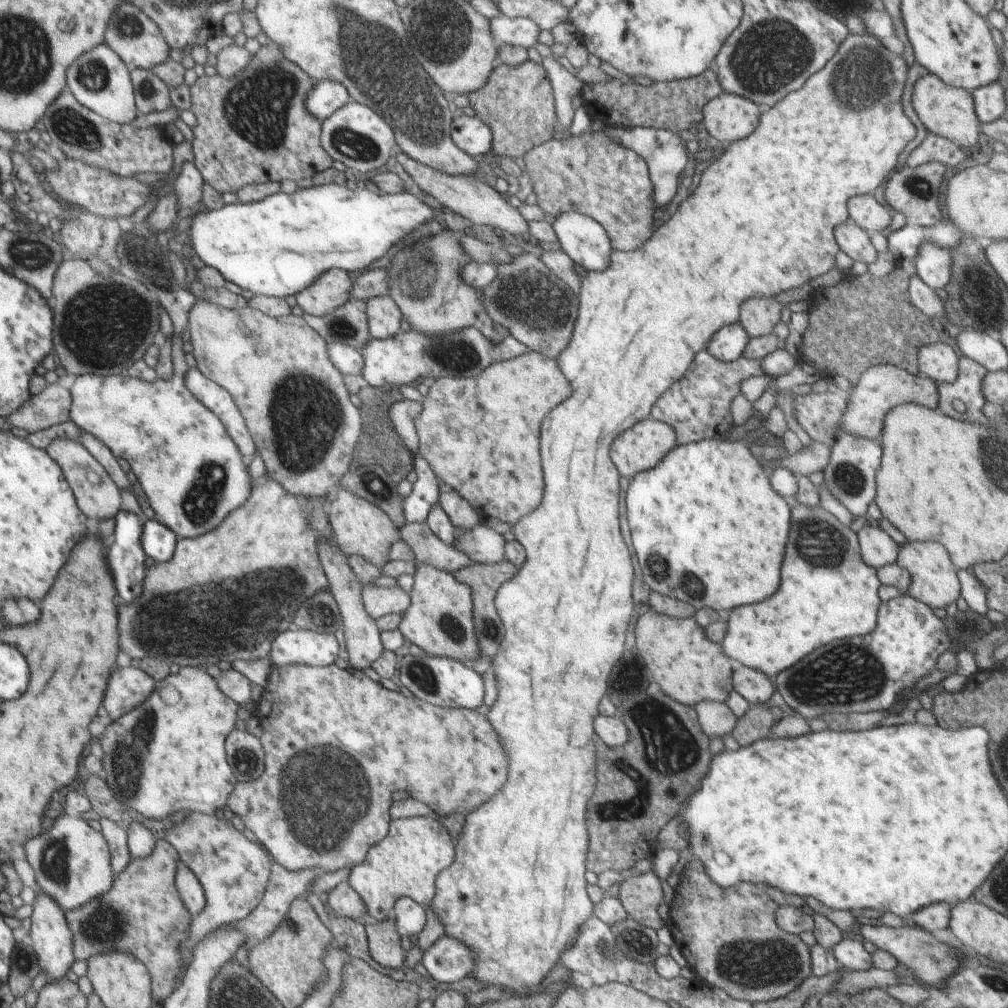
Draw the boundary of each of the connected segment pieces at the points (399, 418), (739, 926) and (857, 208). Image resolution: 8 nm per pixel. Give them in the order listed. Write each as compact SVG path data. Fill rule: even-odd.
M408 399L394 403L388 412L389 420L394 430L400 436L411 453L418 452L419 438L414 426L416 418L420 416L421 402L413 402Z
M691 858L680 874L681 881L675 889L675 897L669 908L668 928L675 943L686 958L688 967L697 978L721 988L734 998L746 998L746 992L764 990L762 1000L752 1004L768 1002L766 996L787 1000L789 994L796 990L810 975L812 975L810 946L800 939L799 935L784 932L775 922L775 912L779 907L768 894L765 886L742 882L728 888L720 888L706 874L706 868L700 858Z
M854 196L848 202L850 220L854 221L862 230L869 234L883 231L890 224L890 212L885 203L878 202L874 196Z

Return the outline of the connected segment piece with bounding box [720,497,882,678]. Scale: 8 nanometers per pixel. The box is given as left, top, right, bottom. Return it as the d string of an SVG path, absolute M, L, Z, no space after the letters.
M795 497L790 505L792 524L781 566L780 590L757 603L733 608L727 621L726 636L720 644L736 665L759 670L771 678L832 641L870 634L876 628L882 601L878 596L881 582L876 576L877 569L862 560L857 533L820 505L810 508L800 504Z

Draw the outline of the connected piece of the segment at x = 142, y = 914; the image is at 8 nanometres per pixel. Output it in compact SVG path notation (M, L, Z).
M158 839L154 852L148 858L131 859L105 895L90 900L82 908L66 911L66 922L74 936L75 960L92 959L108 950L128 952L153 974L154 1004L163 1004L173 994L184 964L180 944L189 937L193 919L176 888L179 859L173 845Z

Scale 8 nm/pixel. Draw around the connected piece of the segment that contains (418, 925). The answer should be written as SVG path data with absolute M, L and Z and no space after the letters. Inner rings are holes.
M401 897L395 903L394 917L400 936L420 934L426 924L425 907L410 897Z

